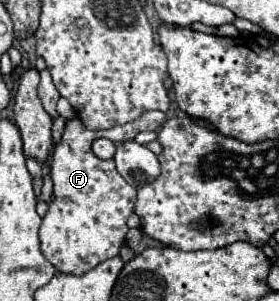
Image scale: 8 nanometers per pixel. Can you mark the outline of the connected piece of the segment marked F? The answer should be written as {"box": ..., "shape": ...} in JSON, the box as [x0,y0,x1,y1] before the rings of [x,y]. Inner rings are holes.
{"box":[39,110,165,276],"shape":[[[159,110],[145,112],[141,118],[123,126],[100,131],[87,130],[79,118],[67,120],[63,140],[55,146],[51,156],[53,196],[39,230],[41,252],[57,272],[83,276],[97,264],[117,256],[129,230],[127,218],[133,214],[135,188],[127,184],[115,170],[113,160],[101,160],[91,152],[91,142],[95,138],[106,138],[114,142],[133,140],[137,132],[159,130],[163,122],[165,112]]]}

